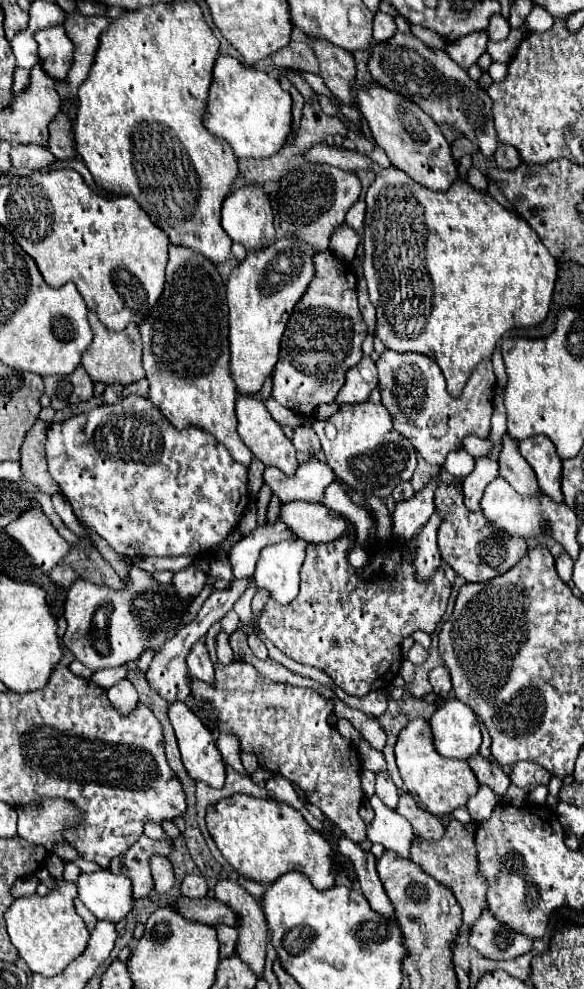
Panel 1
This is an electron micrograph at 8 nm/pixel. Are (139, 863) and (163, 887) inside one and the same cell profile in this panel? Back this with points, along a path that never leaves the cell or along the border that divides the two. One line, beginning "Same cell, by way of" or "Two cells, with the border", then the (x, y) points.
Two cells, with the border (155, 889), (155, 882), (152, 878), (152, 871), (150, 866), (152, 856), (167, 856)

